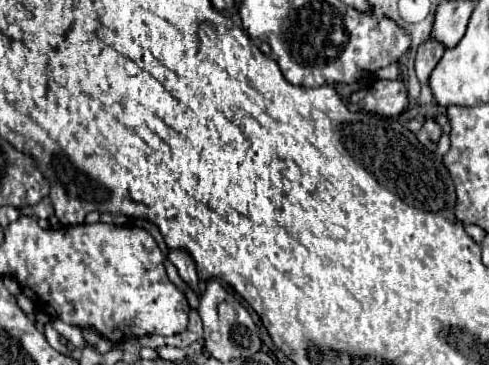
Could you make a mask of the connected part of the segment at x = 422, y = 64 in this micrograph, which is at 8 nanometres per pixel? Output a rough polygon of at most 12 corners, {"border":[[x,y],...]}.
{"border":[[435,38],[419,44],[415,56],[421,84],[429,82],[445,46]]}

